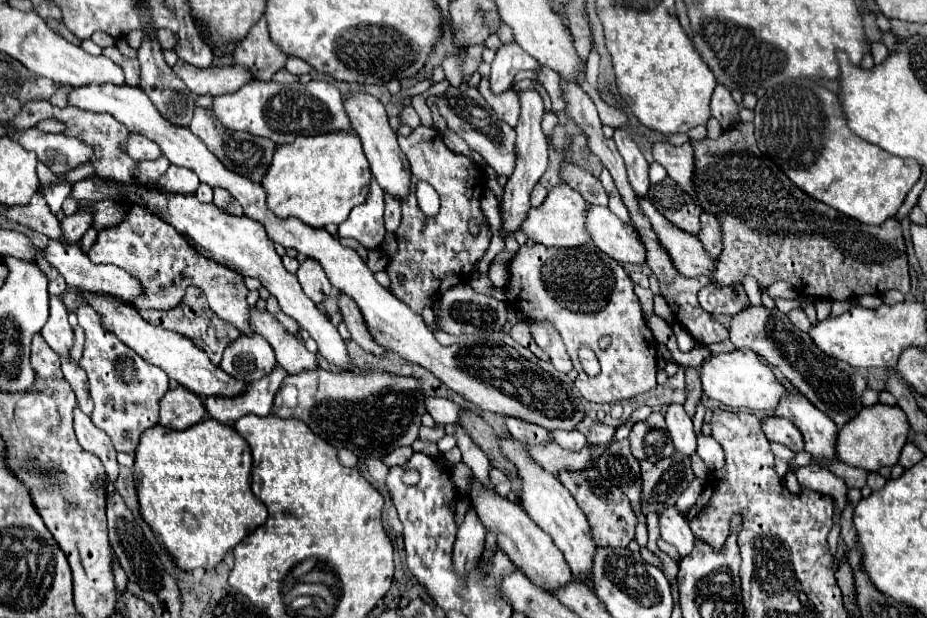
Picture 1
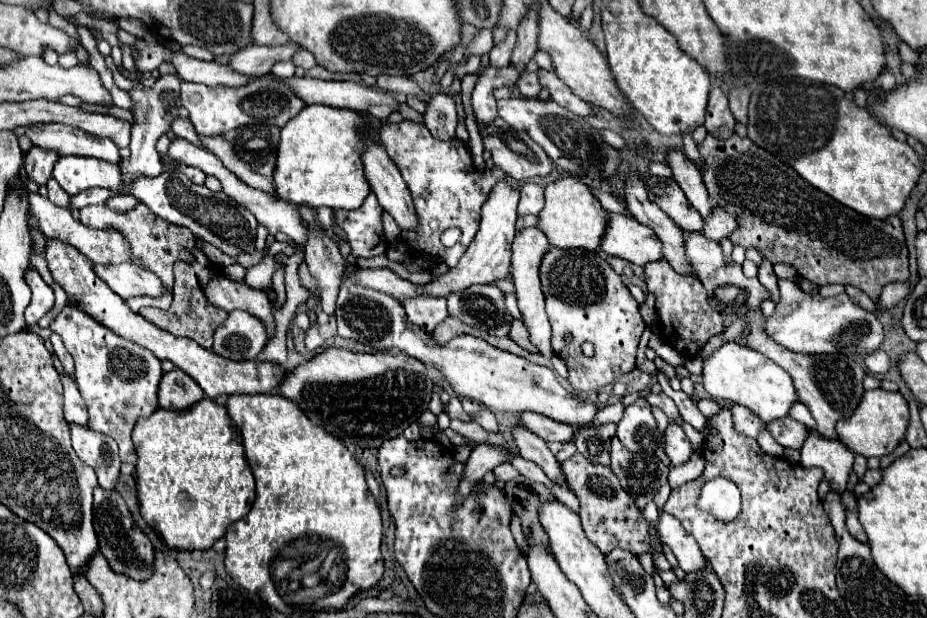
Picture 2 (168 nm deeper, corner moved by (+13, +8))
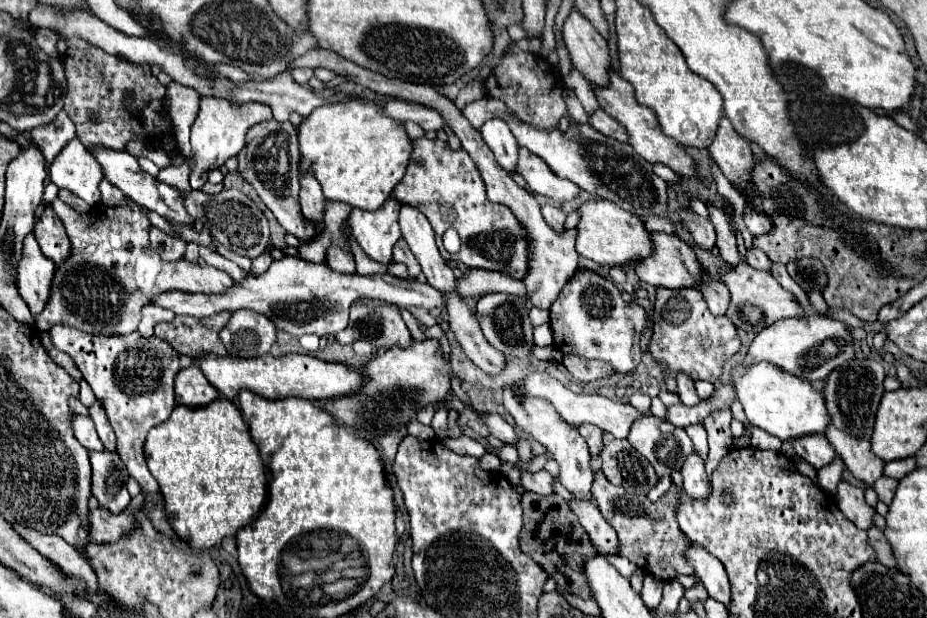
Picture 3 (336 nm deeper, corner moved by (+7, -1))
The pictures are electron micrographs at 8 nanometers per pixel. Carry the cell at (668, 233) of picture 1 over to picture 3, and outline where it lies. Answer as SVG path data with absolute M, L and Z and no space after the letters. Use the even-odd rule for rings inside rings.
M744 261L734 267L726 265L724 269L720 269L720 279L730 289L730 305L728 305L726 317L736 325L736 329L742 329L748 333L760 333L766 325L778 321L778 319L802 315L802 309L798 307L798 301L794 299L794 295L784 291L770 273L756 271Z

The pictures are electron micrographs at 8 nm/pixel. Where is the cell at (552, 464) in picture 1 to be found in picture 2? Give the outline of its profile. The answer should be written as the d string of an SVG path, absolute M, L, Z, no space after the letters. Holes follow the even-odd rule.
M480 444L472 450L468 462L466 462L466 470L464 470L464 480L460 482L460 490L458 490L458 500L468 498L468 494L472 492L472 486L476 484L476 480L480 480L488 470L496 468L498 464L506 462L506 458L512 456L508 454L502 446L488 446L488 444Z

